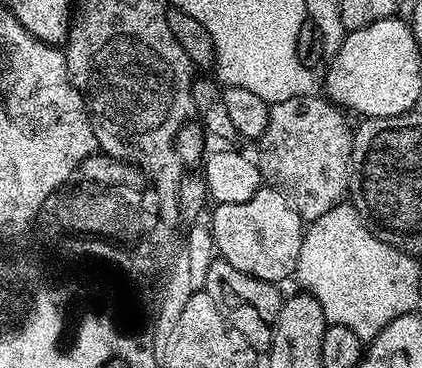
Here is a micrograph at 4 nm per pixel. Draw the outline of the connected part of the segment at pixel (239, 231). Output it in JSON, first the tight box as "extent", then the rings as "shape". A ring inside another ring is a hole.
{"extent":[211,187,303,283],"shape":[[[262,187],[255,191],[245,203],[218,204],[213,213],[211,230],[213,243],[220,260],[231,263],[231,267],[243,271],[247,275],[255,275],[255,279],[282,283],[294,276],[299,263],[299,247],[303,236],[303,222],[295,207],[283,196],[278,189]]]}

